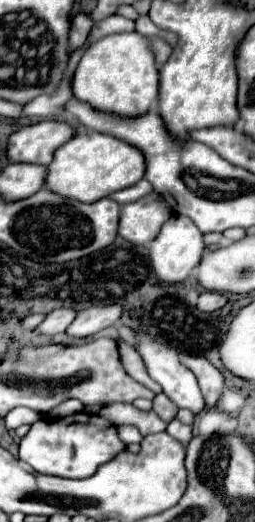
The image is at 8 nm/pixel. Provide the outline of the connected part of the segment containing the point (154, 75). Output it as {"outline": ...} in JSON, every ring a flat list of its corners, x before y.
{"outline":[[132,31,106,35,92,43,76,67,72,93,74,99,90,103,90,107,98,107,98,111,110,111,114,115,146,115,154,99,158,99,158,69,146,39]]}

